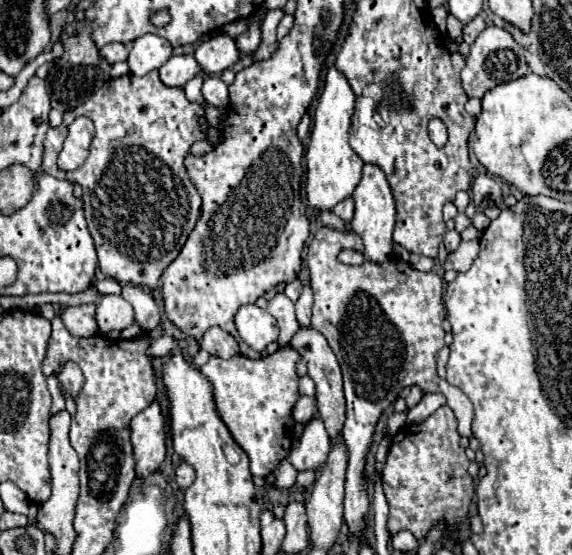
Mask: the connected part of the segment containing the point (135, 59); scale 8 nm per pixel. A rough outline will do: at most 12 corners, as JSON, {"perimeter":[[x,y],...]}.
{"perimeter":[[160,35],[132,41],[134,75],[160,69],[174,47]]}

